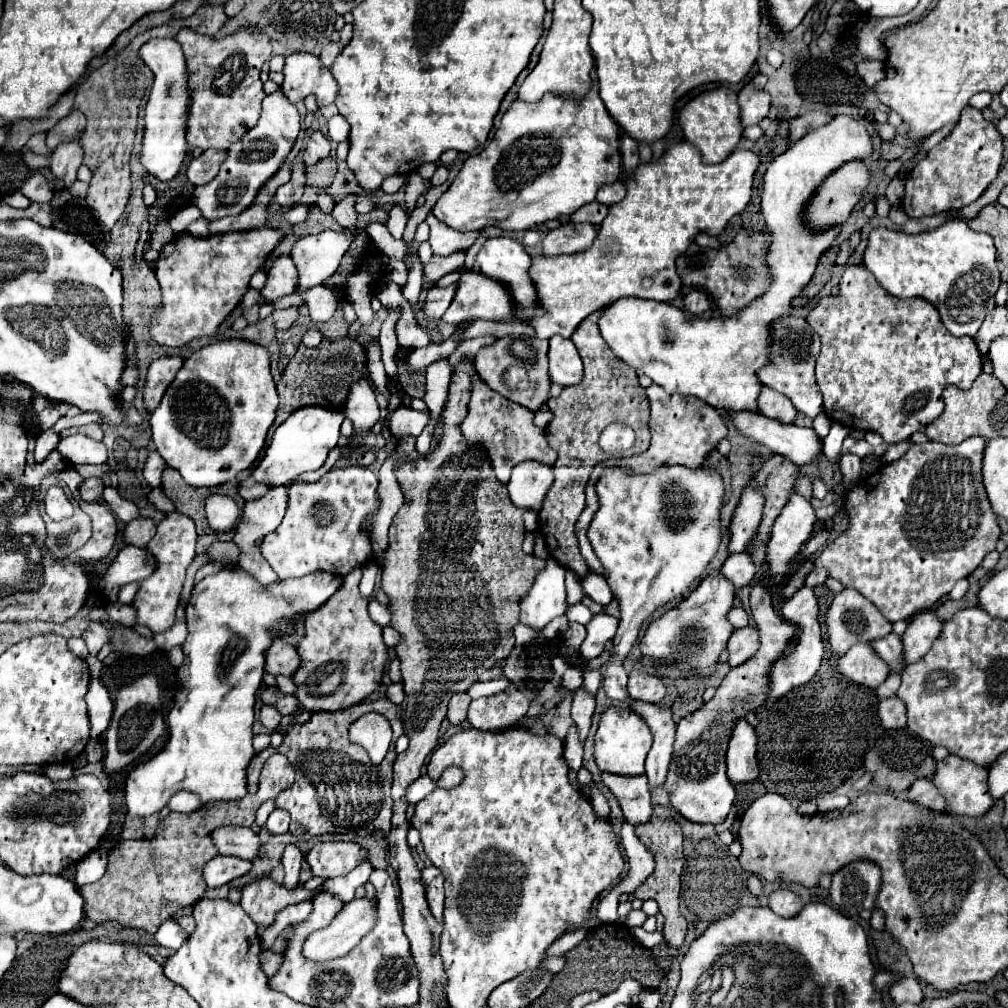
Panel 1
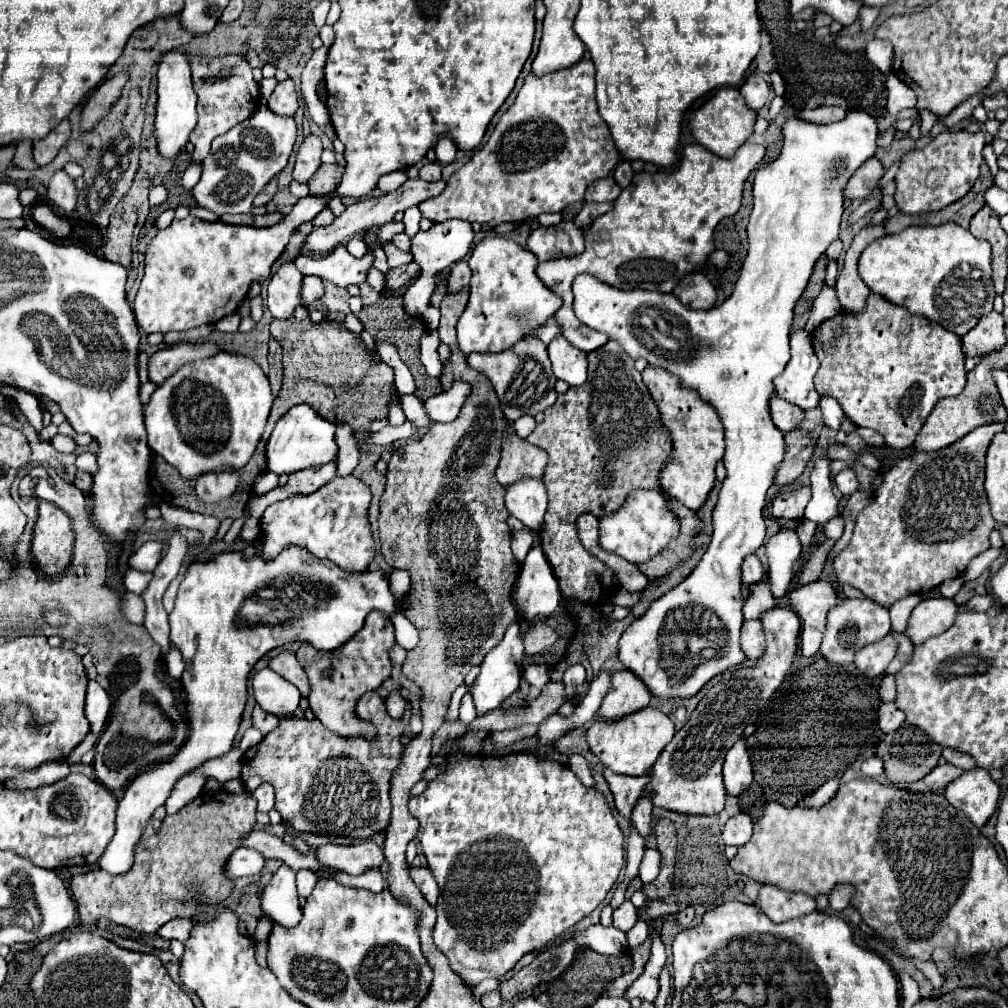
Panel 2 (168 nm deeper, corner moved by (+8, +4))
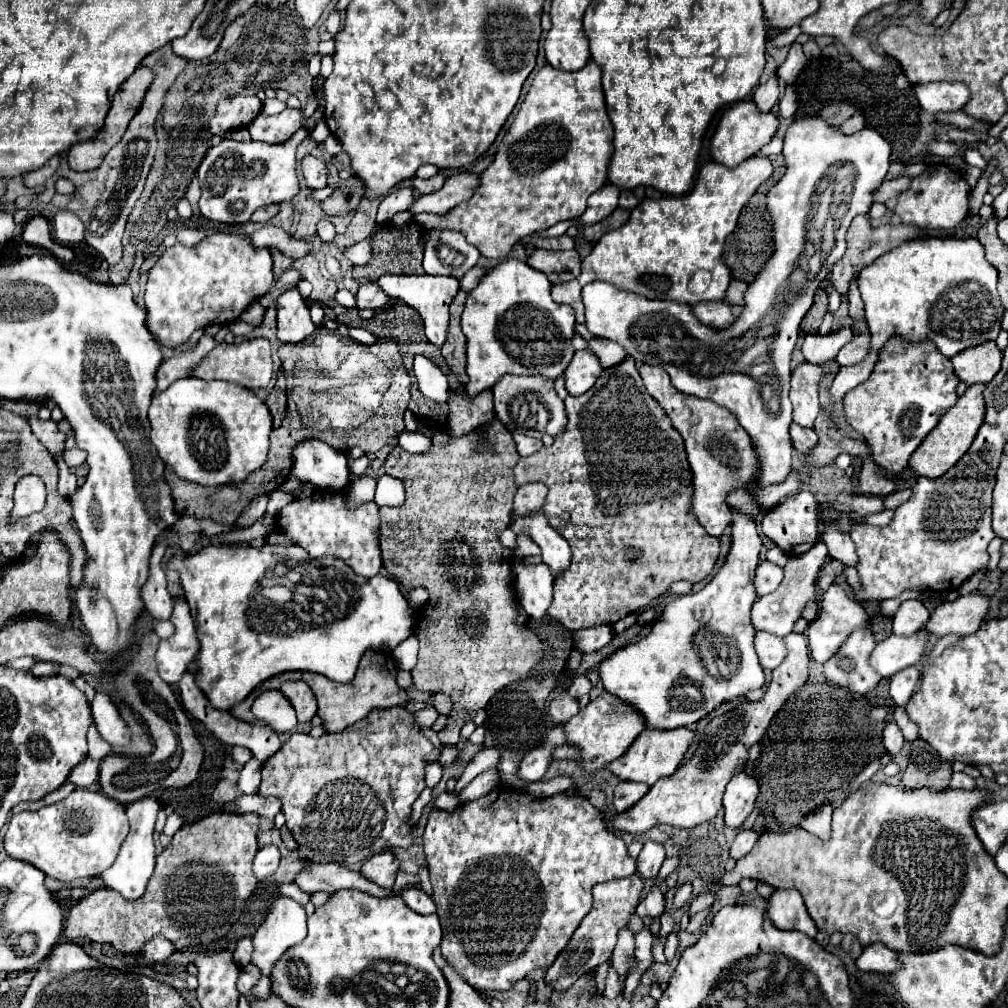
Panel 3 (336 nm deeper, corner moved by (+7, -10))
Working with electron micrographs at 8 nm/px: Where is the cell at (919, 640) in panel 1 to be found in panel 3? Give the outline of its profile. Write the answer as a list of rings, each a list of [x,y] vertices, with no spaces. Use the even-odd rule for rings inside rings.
[[[969,593],[961,595],[955,601],[941,603],[931,619],[927,621],[925,629],[929,635],[943,637],[943,635],[971,635],[979,629],[979,625],[989,617],[991,611],[991,597],[983,593]]]

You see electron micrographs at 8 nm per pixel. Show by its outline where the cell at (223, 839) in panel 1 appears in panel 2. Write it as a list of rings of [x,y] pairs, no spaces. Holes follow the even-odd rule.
[[[250,831],[246,837],[242,837],[240,845],[256,849],[266,859],[280,859],[286,865],[290,865],[294,871],[300,871],[300,869],[322,871],[324,869],[322,865],[318,865],[316,857],[314,857],[314,849],[310,849],[308,855],[302,855],[300,851],[286,845],[280,837],[276,837],[276,835],[268,833],[268,831]]]

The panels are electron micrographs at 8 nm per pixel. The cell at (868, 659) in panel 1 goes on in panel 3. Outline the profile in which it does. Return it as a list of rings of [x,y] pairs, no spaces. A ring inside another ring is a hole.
[[[919,629],[909,637],[891,635],[877,643],[871,653],[871,665],[875,667],[875,671],[879,671],[881,677],[893,677],[901,669],[923,661],[927,641],[929,633],[925,629]]]

